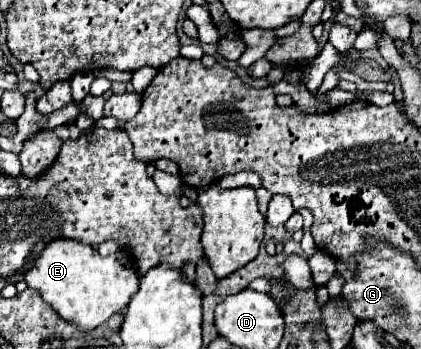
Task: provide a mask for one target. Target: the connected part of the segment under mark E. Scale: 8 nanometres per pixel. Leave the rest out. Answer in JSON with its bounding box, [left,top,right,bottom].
[24,239,140,331]

